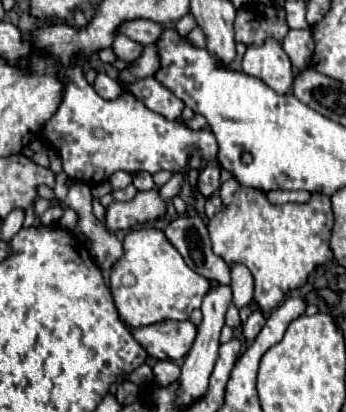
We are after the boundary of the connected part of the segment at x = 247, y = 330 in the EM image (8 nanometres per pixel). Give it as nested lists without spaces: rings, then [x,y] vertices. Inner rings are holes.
[[[253,310],[253,312],[249,314],[249,318],[247,318],[247,322],[243,324],[243,334],[245,334],[245,338],[247,338],[247,340],[253,340],[253,338],[261,332],[263,324],[265,324],[263,312],[261,312],[261,310]]]

